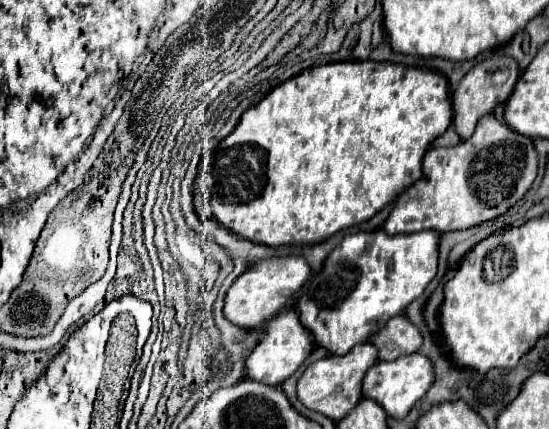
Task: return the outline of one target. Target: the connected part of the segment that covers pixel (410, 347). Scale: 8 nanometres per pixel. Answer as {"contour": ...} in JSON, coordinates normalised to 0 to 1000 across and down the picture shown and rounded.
{"contour":[[[730,732],[679,779],[676,797],[690,816],[690,839],[719,839],[723,830],[760,821],[770,802],[770,783],[767,769],[738,732]]]}

